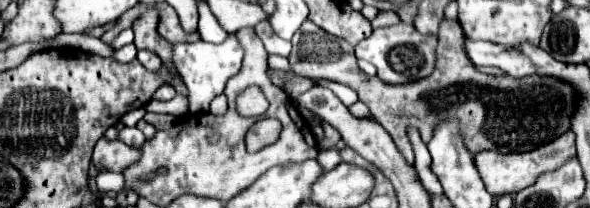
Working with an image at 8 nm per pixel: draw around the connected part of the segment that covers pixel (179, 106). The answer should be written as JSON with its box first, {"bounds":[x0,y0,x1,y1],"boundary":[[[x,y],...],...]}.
{"bounds":[144,95,188,117],"boundary":[[[176,95],[170,101],[156,101],[156,99],[152,99],[144,109],[152,111],[152,113],[170,113],[170,115],[182,117],[182,115],[188,113],[188,99],[182,97],[182,95]]]}

